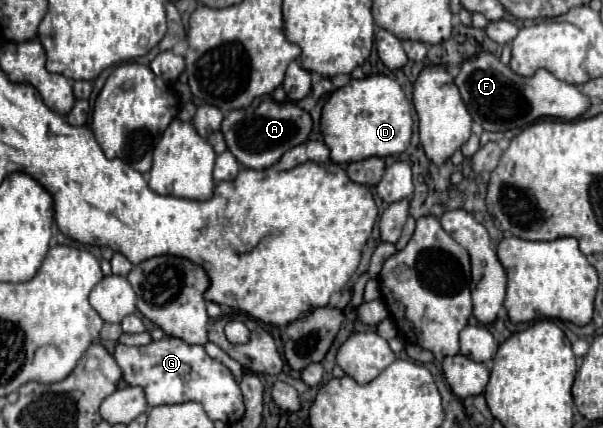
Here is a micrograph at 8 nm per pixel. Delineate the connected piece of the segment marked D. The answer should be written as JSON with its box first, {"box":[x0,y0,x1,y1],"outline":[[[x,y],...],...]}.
{"box":[320,76,414,164],"outline":[[[370,76],[364,80],[350,80],[350,84],[332,92],[330,100],[324,104],[324,110],[322,110],[320,130],[322,130],[326,146],[330,148],[332,162],[348,164],[348,162],[358,162],[358,160],[372,158],[372,156],[386,158],[386,156],[402,154],[410,144],[412,124],[414,124],[412,104],[406,100],[400,84],[388,76]]]}

